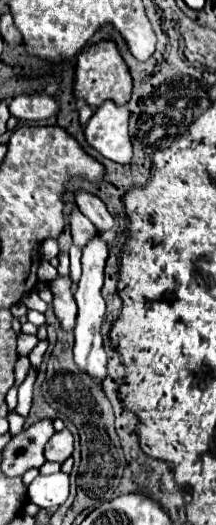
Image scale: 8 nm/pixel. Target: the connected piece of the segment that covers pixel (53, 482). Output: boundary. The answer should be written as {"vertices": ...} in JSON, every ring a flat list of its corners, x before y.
{"vertices":[[66,473,38,475,28,487,28,501,40,509,60,507,70,493,70,477]]}

